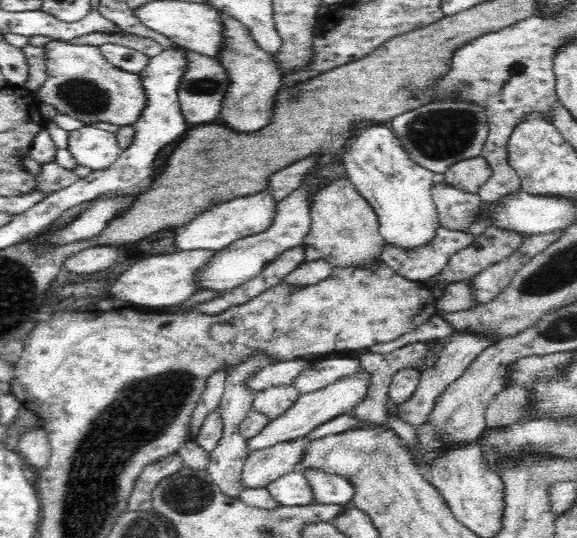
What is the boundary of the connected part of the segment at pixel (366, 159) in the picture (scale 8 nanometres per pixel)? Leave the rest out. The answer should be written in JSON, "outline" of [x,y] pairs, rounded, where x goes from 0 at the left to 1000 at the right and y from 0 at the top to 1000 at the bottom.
{"outline":[[[624,225],[612,242],[617,253],[603,258],[584,290],[596,299],[601,327],[617,353],[652,392],[666,450],[716,463],[747,448],[763,424],[761,394],[747,359],[754,322],[712,297],[679,236]]]}

